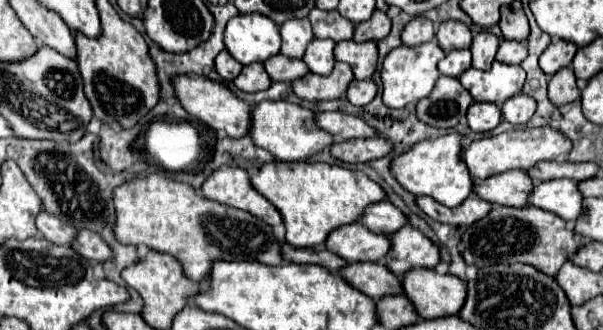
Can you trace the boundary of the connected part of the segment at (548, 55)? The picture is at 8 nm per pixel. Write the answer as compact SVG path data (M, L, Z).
M555 40L551 42L545 52L539 56L539 66L547 76L553 76L557 70L571 64L573 56L577 52L577 46L567 40Z

